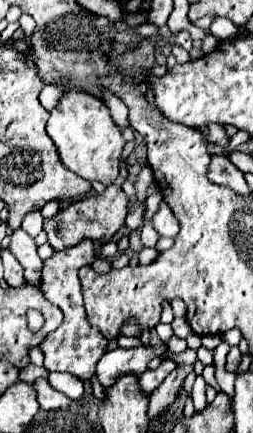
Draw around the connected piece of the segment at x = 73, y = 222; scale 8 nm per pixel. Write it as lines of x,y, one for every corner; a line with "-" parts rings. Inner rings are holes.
129,141
125,144
121,159
120,159
120,173
117,179
110,186
106,186
104,194
98,196
90,196
84,200
76,200
72,204
68,204
66,208
58,210
52,218
44,220
44,232
48,234
48,244
54,250
64,250
68,246
78,244
84,238
90,240
98,240
98,242
108,242
124,224
124,218
128,214
128,196
122,192
122,184
128,177
128,170
126,169
126,159
134,149
134,141

